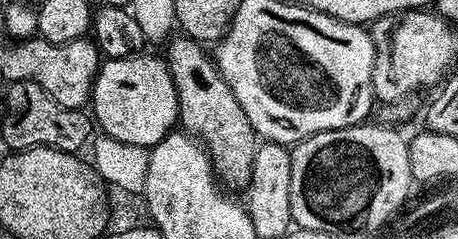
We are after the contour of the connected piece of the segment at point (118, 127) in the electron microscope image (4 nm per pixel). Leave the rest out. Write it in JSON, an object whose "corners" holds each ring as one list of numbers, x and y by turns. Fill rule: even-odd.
{"corners":[[148,53,101,61,100,71,92,82,90,99,95,125,99,129,101,126,107,137,145,148,156,146,165,136,173,133,180,116,178,96,167,61]]}

